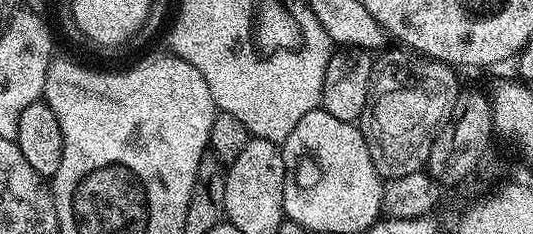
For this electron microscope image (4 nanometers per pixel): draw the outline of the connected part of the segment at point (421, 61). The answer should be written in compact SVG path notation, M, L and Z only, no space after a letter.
M407 53L400 63L387 63L374 72L361 130L369 145L369 157L373 157L373 165L384 180L426 168L435 136L451 116L461 90L455 75L458 75L456 68L451 64L418 53Z

